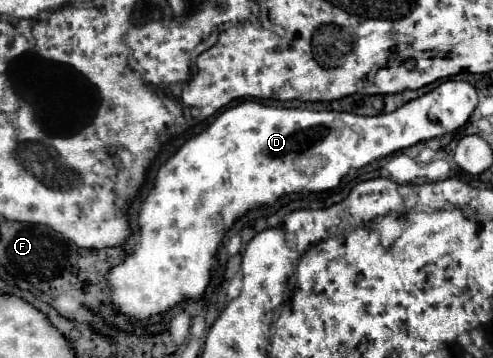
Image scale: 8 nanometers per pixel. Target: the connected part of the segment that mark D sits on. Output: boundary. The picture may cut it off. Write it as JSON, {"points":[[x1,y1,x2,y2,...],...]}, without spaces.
{"points":[[449,79,449,81,443,81,441,85,437,85,433,91,427,91,425,95,421,95,421,97,417,97,417,99,401,105,397,111,393,111,393,113,381,113,381,115,373,115,373,117,363,117,363,115,355,115,355,113,337,113,337,111,332,110,269,107,269,105,263,105,254,99,246,99,243,103,235,105,235,107,225,109,221,115,217,115,217,119,205,131,201,131,199,135,195,135,187,143,183,143,183,147,165,165,161,165,161,169,157,173,155,187,149,193,149,197,145,199,145,203,141,205,141,211,139,211,139,227,141,227,139,243,137,243,135,251,121,265,117,265,117,267,113,267,109,271,109,285,111,285,115,309,121,311,121,313,125,313,129,319,139,319,141,323,151,323,151,321,159,321,161,313,165,313,169,307,177,305,185,297,199,299,203,295,209,279,211,279,211,269,217,265,215,253,217,253,217,247,221,243,223,233,245,211,249,211,253,207,261,207,261,205,271,205,271,203,275,203,285,193,297,193,297,191,303,191,303,189,305,191,327,191,327,189,333,189,349,173,349,169,361,169,367,163,371,163,373,159,381,159,381,157,393,155,393,153,397,153,401,149,407,149,407,147,411,147,411,145,415,145,419,141,427,141,427,139,433,139,433,137,441,137,441,135,445,135,449,131,455,131,457,127,461,127,461,125,467,123,467,119,473,113,475,105,477,105,477,91,473,89,473,85,469,85,467,81]]}

